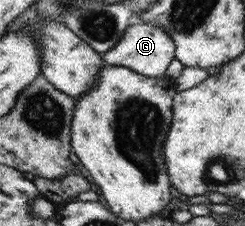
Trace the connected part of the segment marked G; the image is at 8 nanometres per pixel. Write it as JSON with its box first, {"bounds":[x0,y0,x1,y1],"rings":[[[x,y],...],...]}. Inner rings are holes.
{"bounds":[100,20,174,77],"rings":[[[138,20],[131,21],[116,45],[100,55],[100,61],[104,64],[126,66],[146,77],[162,76],[172,59],[174,59],[172,39],[166,37],[166,33],[160,26]]]}

